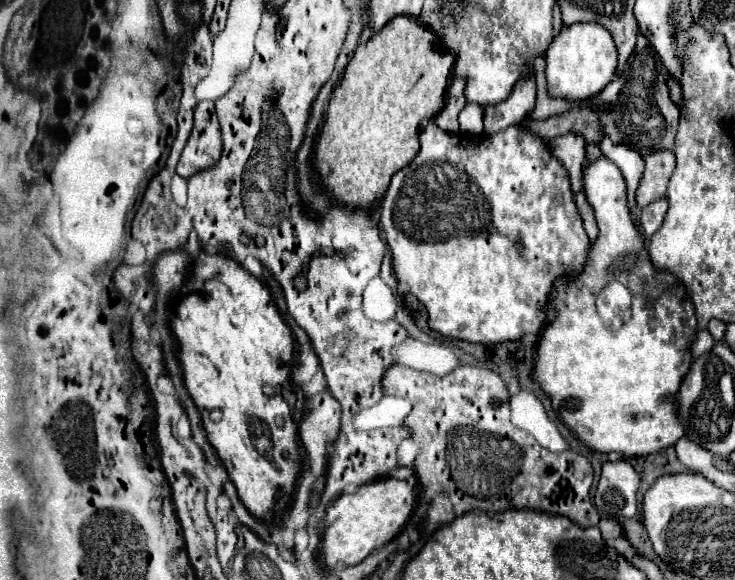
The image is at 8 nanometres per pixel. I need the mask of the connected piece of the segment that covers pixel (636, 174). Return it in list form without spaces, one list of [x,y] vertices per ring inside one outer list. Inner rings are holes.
[[[608,137],[602,139],[602,143],[600,143],[600,151],[602,151],[610,161],[614,161],[614,163],[620,167],[620,171],[624,173],[630,214],[639,231],[642,232],[637,217],[638,208],[635,201],[635,193],[638,185],[640,185],[640,179],[642,179],[644,159],[642,159],[632,147],[624,145],[624,143],[614,143],[614,141],[608,139]]]

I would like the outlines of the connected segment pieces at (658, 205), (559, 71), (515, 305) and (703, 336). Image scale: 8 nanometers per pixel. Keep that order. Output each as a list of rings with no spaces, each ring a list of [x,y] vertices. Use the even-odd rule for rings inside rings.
[[[658,199],[656,203],[650,203],[648,207],[644,207],[640,211],[640,223],[642,223],[646,239],[650,239],[660,229],[662,219],[666,215],[666,209],[668,209],[668,201],[666,199]]]
[[[576,23],[564,27],[546,51],[546,79],[552,97],[584,101],[598,95],[612,79],[618,67],[618,51],[608,29],[596,23]]]
[[[434,121],[420,133],[420,153],[392,177],[392,183],[380,203],[380,227],[388,247],[392,249],[392,265],[400,283],[406,283],[410,291],[424,303],[430,315],[430,329],[438,331],[446,337],[464,339],[470,343],[502,343],[502,341],[518,341],[526,333],[540,333],[550,321],[546,313],[548,293],[554,287],[558,277],[574,277],[584,269],[590,241],[586,239],[586,231],[582,225],[582,217],[574,203],[574,193],[568,183],[566,167],[552,155],[550,147],[538,135],[528,133],[522,125],[508,127],[508,131],[500,131],[500,135],[478,135],[478,137],[460,137],[456,133],[442,131]]]
[[[700,331],[700,333],[696,335],[694,347],[692,347],[692,355],[694,355],[694,357],[700,357],[704,351],[710,351],[710,349],[712,349],[712,345],[714,345],[712,335],[710,335],[708,331]]]

